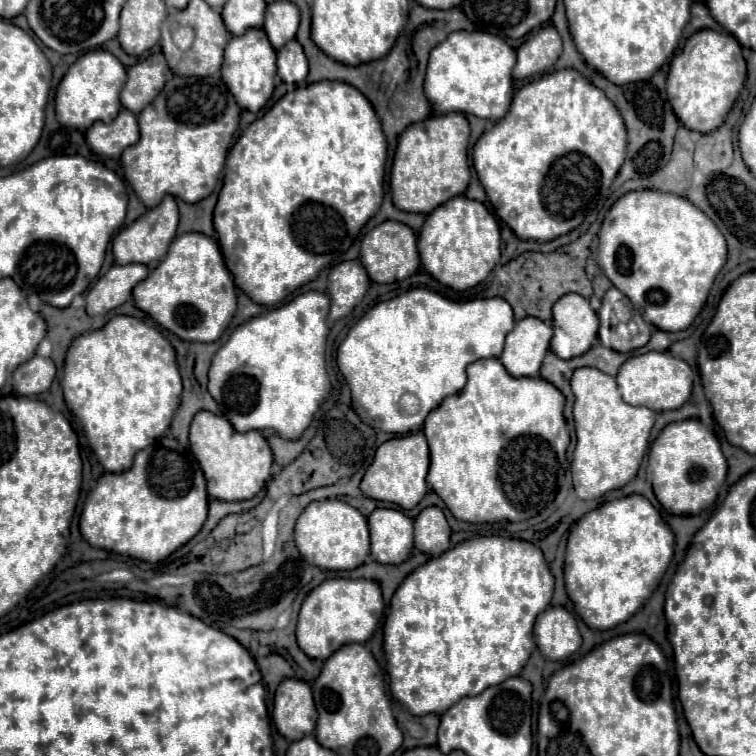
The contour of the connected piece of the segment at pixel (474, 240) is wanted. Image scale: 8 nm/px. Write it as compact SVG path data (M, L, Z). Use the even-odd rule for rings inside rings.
M455 196L437 206L418 233L421 265L435 280L453 290L467 290L483 282L501 256L501 227L497 218L477 200Z

